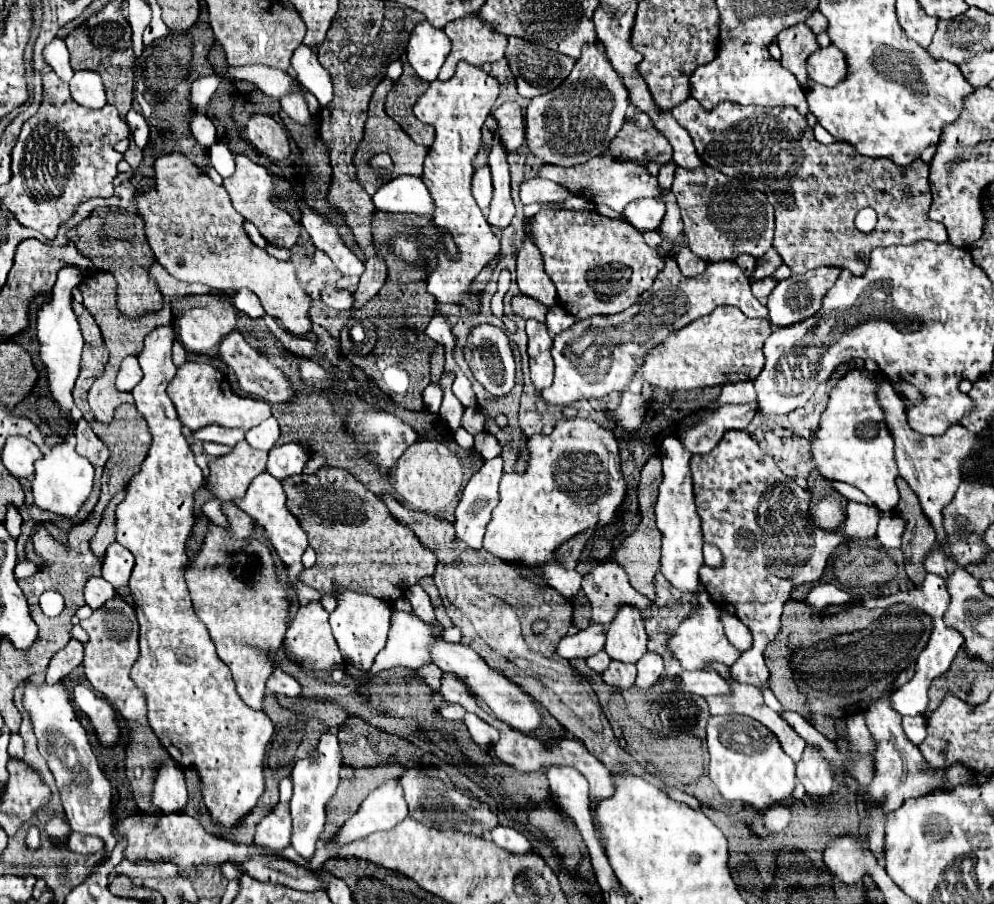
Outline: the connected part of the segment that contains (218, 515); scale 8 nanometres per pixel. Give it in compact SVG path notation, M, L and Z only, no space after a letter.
M209 499L209 501L203 505L203 513L205 513L205 517L207 517L211 523L225 527L225 515L219 511L219 501L217 501L217 499Z

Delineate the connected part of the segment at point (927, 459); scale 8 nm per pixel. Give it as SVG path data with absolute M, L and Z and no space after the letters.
M869 363L867 365L867 377L873 377L871 383L875 387L875 395L877 401L885 413L885 423L887 429L893 435L895 441L895 461L899 467L899 475L909 483L909 487L917 493L923 513L929 517L931 525L937 531L937 547L943 547L945 543L945 531L943 531L943 521L941 521L941 511L943 507L953 499L959 483L961 483L961 469L963 469L963 461L967 459L967 455L971 453L977 437L963 425L955 425L949 427L949 431L945 435L939 437L925 437L917 431L913 431L905 419L905 405L899 399L899 395L895 395L895 389L891 385L889 379L885 379L881 375L881 371Z

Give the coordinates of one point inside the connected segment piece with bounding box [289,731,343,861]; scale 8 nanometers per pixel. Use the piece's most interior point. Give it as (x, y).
(314, 782)

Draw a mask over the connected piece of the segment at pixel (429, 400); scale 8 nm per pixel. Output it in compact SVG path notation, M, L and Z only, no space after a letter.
M439 383L429 384L422 393L425 409L431 413L438 414L443 399L443 391Z

